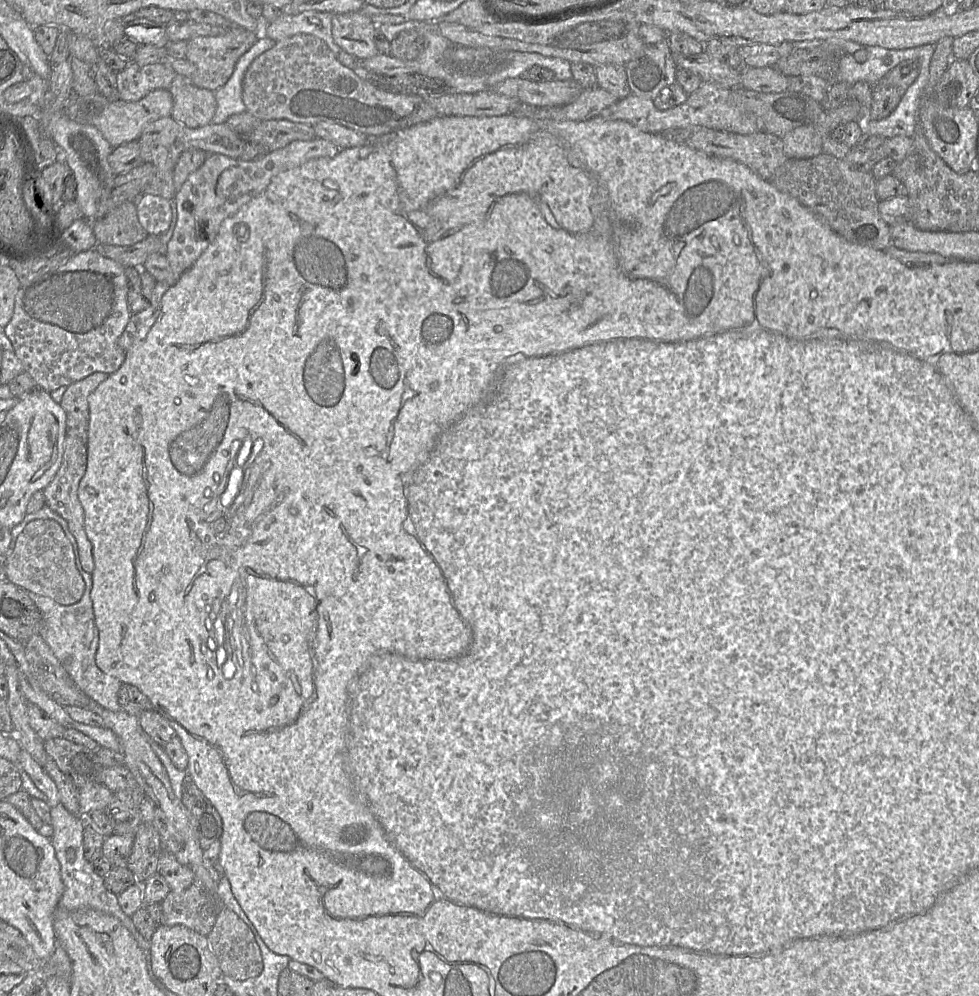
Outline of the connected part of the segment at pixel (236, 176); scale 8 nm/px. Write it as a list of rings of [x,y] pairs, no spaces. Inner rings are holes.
[[[316,137],[310,141],[294,141],[287,147],[269,152],[256,160],[235,160],[219,153],[207,155],[204,163],[189,174],[180,189],[175,193],[176,223],[165,253],[173,273],[182,275],[189,269],[215,239],[222,222],[261,194],[276,175],[301,166],[311,159],[335,157],[339,151],[339,148],[333,143]]]

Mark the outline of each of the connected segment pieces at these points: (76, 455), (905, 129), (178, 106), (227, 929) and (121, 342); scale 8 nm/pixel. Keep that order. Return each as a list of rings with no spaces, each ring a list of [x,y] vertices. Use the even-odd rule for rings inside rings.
[[[95,372],[67,387],[59,404],[66,413],[66,436],[62,463],[52,481],[44,488],[45,503],[53,511],[62,516],[70,532],[74,536],[81,568],[91,573],[94,570],[92,544],[89,541],[84,526],[84,510],[78,497],[78,486],[87,467],[87,445],[89,430],[89,395],[108,378],[104,372]]]
[[[935,44],[920,46],[919,58],[913,61],[919,66],[918,77],[908,87],[895,110],[887,118],[872,120],[868,112],[856,120],[863,133],[878,135],[885,139],[895,136],[913,137],[920,105],[924,99],[924,90],[929,81],[929,66],[934,51]]]
[[[180,75],[168,90],[173,97],[171,117],[174,120],[189,128],[203,127],[211,122],[217,105],[213,91],[199,88]]]
[[[222,907],[216,922],[207,935],[211,951],[218,959],[223,975],[235,980],[258,976],[263,970],[263,960],[257,942],[249,927],[229,908]]]
[[[156,282],[149,306],[137,314],[133,314],[118,339],[118,345],[127,352],[132,346],[145,339],[153,325],[156,323],[161,310],[161,301],[164,292],[169,286]]]

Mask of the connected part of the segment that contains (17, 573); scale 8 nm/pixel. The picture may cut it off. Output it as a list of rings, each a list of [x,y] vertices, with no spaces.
[[[37,519],[26,525],[14,548],[6,555],[6,574],[11,583],[27,592],[49,597],[61,605],[77,603],[85,591],[72,545],[62,527],[52,519]]]

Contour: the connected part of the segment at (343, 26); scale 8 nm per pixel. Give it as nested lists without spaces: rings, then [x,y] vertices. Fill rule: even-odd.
[[[360,11],[334,14],[332,38],[346,53],[358,60],[378,54],[375,44],[376,25]]]

